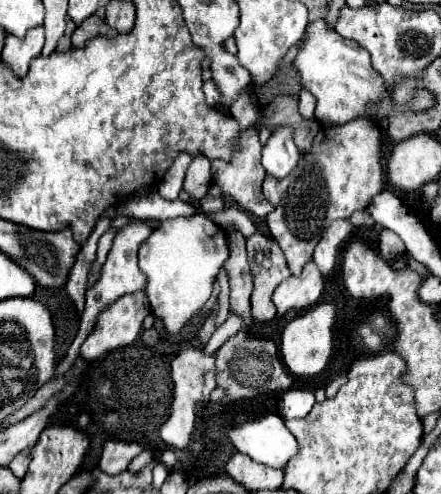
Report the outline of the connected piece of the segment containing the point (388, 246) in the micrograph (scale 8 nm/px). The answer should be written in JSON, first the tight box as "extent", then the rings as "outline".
{"extent":[379,231,405,261],"outline":[[[381,231],[381,241],[379,241],[379,251],[387,261],[399,259],[405,253],[405,245],[403,241],[391,233],[391,231]]]}

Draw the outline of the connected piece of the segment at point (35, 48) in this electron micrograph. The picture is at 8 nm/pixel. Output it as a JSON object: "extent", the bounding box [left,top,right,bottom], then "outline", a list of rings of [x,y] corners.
{"extent":[1,27,45,79],"outline":[[[43,27],[31,29],[25,39],[17,39],[13,35],[7,35],[5,47],[3,47],[3,53],[1,53],[1,63],[11,67],[15,77],[23,79],[29,71],[31,61],[41,55],[43,37],[45,37]]]}

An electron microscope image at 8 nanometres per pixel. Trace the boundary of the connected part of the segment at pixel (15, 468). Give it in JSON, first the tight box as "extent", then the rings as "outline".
{"extent":[9,447,31,477],"outline":[[[31,447],[29,449],[23,449],[21,453],[17,453],[13,457],[13,461],[9,463],[9,469],[15,473],[15,477],[25,477],[29,461],[31,461]]]}

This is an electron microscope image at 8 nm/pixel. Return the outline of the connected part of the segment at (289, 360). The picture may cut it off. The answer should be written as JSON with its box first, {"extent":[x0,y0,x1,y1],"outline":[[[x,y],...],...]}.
{"extent":[281,303,335,377],"outline":[[[319,303],[317,307],[309,309],[307,313],[287,323],[287,327],[281,333],[281,355],[287,369],[293,375],[311,377],[325,369],[333,349],[333,327],[335,327],[335,305],[331,303]]]}

